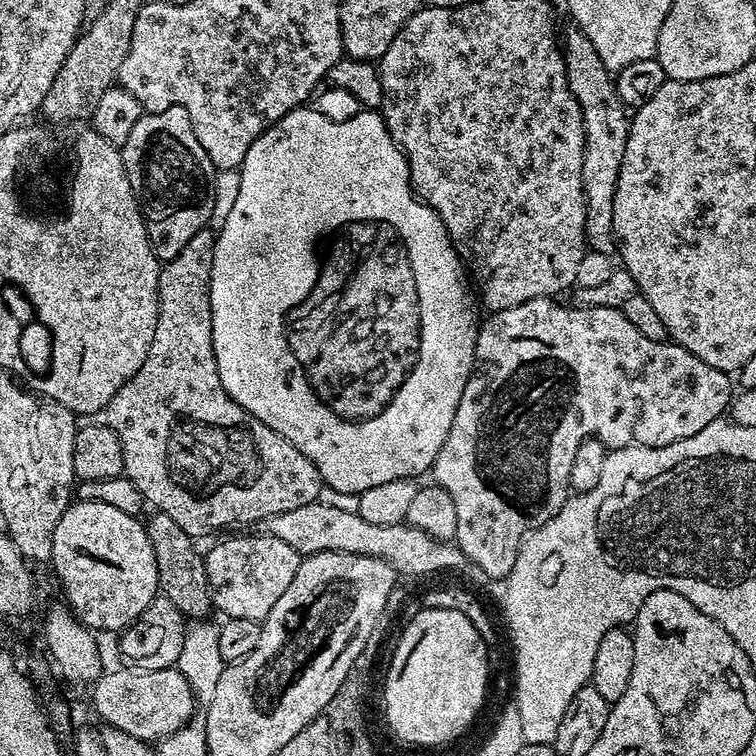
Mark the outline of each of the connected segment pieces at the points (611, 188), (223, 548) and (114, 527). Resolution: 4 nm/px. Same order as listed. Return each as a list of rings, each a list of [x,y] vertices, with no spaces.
[[[576,26],[570,27],[568,37],[563,37],[564,65],[568,70],[568,85],[584,115],[584,198],[586,200],[586,240],[591,251],[617,251],[614,239],[614,194],[618,186],[618,174],[626,154],[630,112],[620,100],[613,73],[598,58],[594,42]]]
[[[267,534],[260,536],[232,536],[229,540],[220,540],[212,549],[207,549],[204,557],[206,566],[206,578],[212,591],[212,602],[215,611],[225,612],[223,615],[229,620],[234,618],[250,618],[263,621],[274,610],[274,602],[286,594],[286,586],[294,582],[294,574],[298,574],[298,566],[302,559],[300,553],[294,550],[294,546],[286,546],[282,538],[276,538]]]
[[[76,500],[69,503],[54,529],[50,567],[56,571],[56,576],[68,595],[67,607],[80,623],[100,634],[116,634],[127,628],[160,592],[158,562],[154,562],[154,550],[147,527],[137,517],[122,514],[122,510],[117,510],[115,506],[106,506],[106,502]]]

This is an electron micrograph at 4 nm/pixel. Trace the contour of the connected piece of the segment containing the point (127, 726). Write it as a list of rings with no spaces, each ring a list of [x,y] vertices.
[[[120,666],[117,672],[105,671],[91,685],[92,704],[105,725],[118,728],[139,740],[149,742],[174,734],[193,719],[198,697],[179,667],[142,672],[131,666]]]

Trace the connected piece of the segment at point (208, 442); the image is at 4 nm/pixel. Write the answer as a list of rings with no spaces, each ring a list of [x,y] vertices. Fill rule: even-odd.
[[[211,227],[198,230],[198,234],[194,234],[194,238],[190,238],[190,242],[186,242],[186,246],[182,246],[182,254],[178,254],[161,267],[160,309],[158,310],[158,326],[154,330],[154,342],[150,342],[150,350],[146,354],[142,366],[121,386],[118,394],[114,394],[114,398],[110,398],[106,409],[106,423],[109,428],[114,430],[114,434],[118,434],[118,438],[122,442],[123,475],[132,480],[134,486],[138,486],[145,501],[155,511],[170,514],[170,518],[174,518],[174,522],[178,522],[178,526],[182,526],[182,530],[186,530],[186,534],[190,534],[194,538],[201,538],[200,536],[206,535],[207,532],[216,532],[219,528],[226,527],[227,524],[250,524],[254,520],[263,522],[267,516],[282,514],[286,510],[298,510],[298,506],[315,504],[318,501],[322,485],[314,462],[310,462],[310,458],[306,458],[306,454],[302,454],[302,450],[298,450],[286,438],[282,438],[282,434],[270,430],[270,426],[266,426],[261,420],[254,418],[254,414],[250,414],[245,408],[238,406],[238,402],[234,402],[234,398],[230,398],[230,394],[226,394],[226,390],[222,386],[222,378],[218,378],[218,362],[214,358],[212,303],[210,302],[210,278],[212,277],[216,237],[217,233]]]

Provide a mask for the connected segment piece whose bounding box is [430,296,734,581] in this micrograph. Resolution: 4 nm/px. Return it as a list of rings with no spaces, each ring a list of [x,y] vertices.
[[[539,296],[530,302],[522,302],[513,308],[501,312],[492,312],[491,315],[479,325],[476,334],[476,362],[472,370],[472,377],[466,382],[462,390],[462,398],[458,402],[458,410],[454,414],[454,422],[450,422],[450,434],[446,434],[446,442],[442,442],[442,450],[438,450],[436,460],[430,469],[430,476],[435,483],[444,488],[454,498],[454,508],[458,510],[458,530],[455,543],[461,553],[468,556],[492,580],[503,581],[514,570],[514,562],[518,558],[518,550],[525,536],[529,532],[540,528],[568,500],[570,495],[570,466],[574,466],[574,454],[578,454],[578,446],[589,438],[595,438],[611,450],[614,448],[627,448],[630,444],[645,444],[648,448],[661,448],[679,440],[690,438],[710,422],[721,419],[729,411],[734,399],[734,384],[730,381],[729,373],[718,370],[702,358],[698,358],[690,350],[667,339],[651,340],[630,322],[623,310],[607,308],[606,306],[577,306],[572,304],[559,304],[559,299],[550,296]]]

